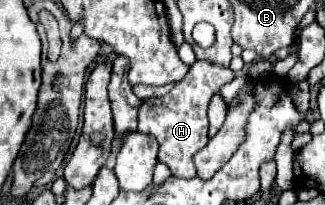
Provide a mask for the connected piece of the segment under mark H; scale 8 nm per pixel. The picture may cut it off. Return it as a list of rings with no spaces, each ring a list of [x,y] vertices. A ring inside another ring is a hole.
[[[197,60],[189,68],[189,74],[169,94],[161,98],[149,98],[141,104],[137,130],[157,138],[159,160],[169,166],[173,176],[181,176],[181,178],[197,176],[193,156],[209,142],[209,120],[207,120],[209,100],[215,92],[219,92],[223,84],[227,84],[233,78],[235,74],[229,68]]]

